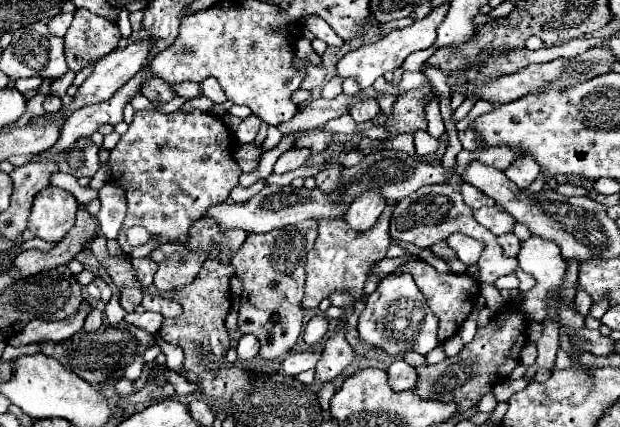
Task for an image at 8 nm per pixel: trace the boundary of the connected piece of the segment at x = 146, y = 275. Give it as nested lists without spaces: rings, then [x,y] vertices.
[[[132,258],[132,266],[136,270],[136,278],[144,284],[144,286],[150,286],[152,284],[152,278],[156,274],[156,268],[158,264],[152,260],[152,258]]]

